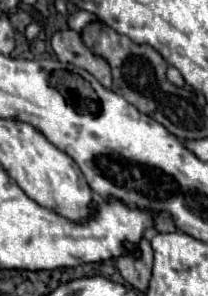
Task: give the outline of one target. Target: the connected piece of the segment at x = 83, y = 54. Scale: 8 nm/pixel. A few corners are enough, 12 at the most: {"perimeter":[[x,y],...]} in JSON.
{"perimeter":[[72,29],[52,35],[62,63],[72,63],[112,85],[108,63],[94,55]]}

